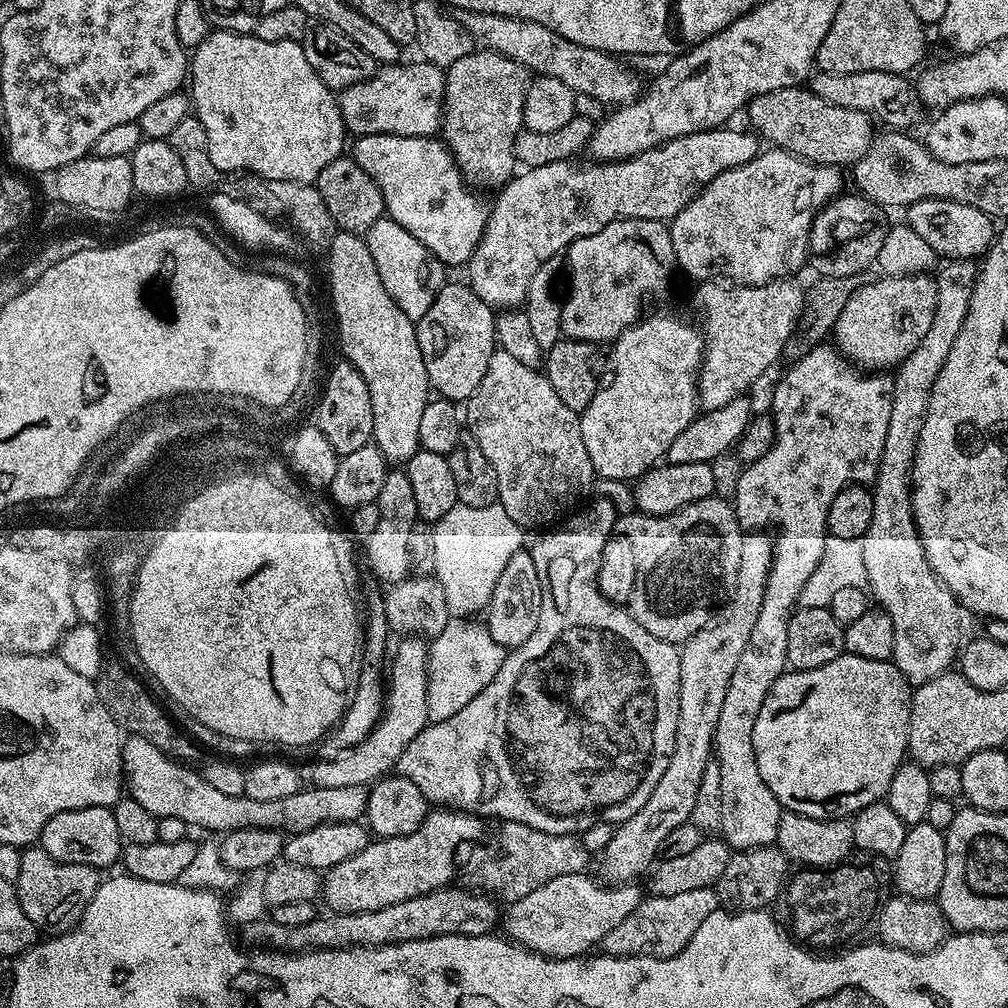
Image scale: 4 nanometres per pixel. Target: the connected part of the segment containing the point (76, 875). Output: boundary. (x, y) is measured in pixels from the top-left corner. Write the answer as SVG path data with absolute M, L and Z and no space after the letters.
M29 846L23 849L20 857L22 858L22 870L18 870L18 878L14 883L16 897L22 910L26 910L26 918L30 918L30 922L34 922L37 929L44 931L45 928L45 933L48 934L69 932L75 928L77 922L82 918L86 906L90 906L90 898L94 898L94 894L98 890L102 879L101 873L90 866L58 862L54 858L50 858L50 854L46 854L46 850L39 846Z

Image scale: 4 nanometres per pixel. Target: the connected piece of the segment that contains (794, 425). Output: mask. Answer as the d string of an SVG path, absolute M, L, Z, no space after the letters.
M817 343L804 356L797 359L792 369L781 378L776 384L776 389L772 392L772 407L770 413L776 427L776 440L770 447L768 453L762 456L753 464L747 465L743 470L744 473L736 480L736 500L734 499L734 507L736 516L740 520L741 529L744 530L773 530L774 543L772 546L772 565L770 566L770 574L766 584L766 594L762 598L762 610L758 614L758 622L754 622L754 631L750 633L750 642L746 646L746 650L742 650L742 658L738 662L738 667L734 669L734 678L730 678L730 687L726 690L726 698L722 701L722 714L718 714L718 726L716 733L712 736L714 745L714 762L718 766L718 770L722 770L722 822L718 829L719 835L725 844L733 850L743 850L745 848L767 848L775 845L776 835L778 834L778 818L781 814L781 806L778 798L774 798L774 794L770 790L770 786L766 786L766 782L762 782L762 774L758 771L758 758L754 758L754 721L758 718L758 710L762 710L762 702L766 702L766 694L770 690L770 686L774 686L774 682L783 676L788 668L788 659L786 658L786 634L788 633L788 623L792 617L794 609L800 603L800 595L806 586L806 582L810 582L810 574L814 574L814 570L818 570L818 566L824 557L826 550L826 542L829 538L828 531L828 515L830 514L830 506L834 502L834 498L838 498L838 494L843 488L850 484L871 485L875 481L876 475L880 470L880 459L882 452L886 446L886 432L890 427L890 408L894 406L894 388L896 386L895 379L891 375L885 374L883 371L876 370L871 374L865 374L863 371L857 370L846 359L843 352L831 343Z

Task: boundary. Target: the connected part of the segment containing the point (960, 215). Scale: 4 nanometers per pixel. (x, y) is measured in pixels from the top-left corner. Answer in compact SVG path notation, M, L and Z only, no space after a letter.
M949 200L914 202L906 210L906 216L908 216L906 217L906 223L908 227L914 230L914 234L918 234L918 238L924 239L929 244L930 250L936 252L937 257L948 262L956 260L975 261L977 258L983 257L992 247L992 241L995 240L997 234L997 229L992 228L993 217L987 216L982 210L974 210L974 206L966 206L962 202L950 202Z

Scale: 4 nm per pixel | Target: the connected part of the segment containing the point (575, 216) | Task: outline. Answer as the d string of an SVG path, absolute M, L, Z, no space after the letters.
M721 126L705 132L679 136L629 160L587 162L588 164L584 165L576 164L580 162L572 160L563 160L550 162L550 166L529 168L513 175L512 179L495 193L496 201L491 201L484 233L466 265L468 287L493 310L516 310L523 305L536 271L542 265L555 261L556 255L559 252L561 255L578 238L598 234L602 226L610 226L610 222L617 218L672 221L714 177L734 166L742 166L760 155L761 141L751 131L739 132L732 127Z

